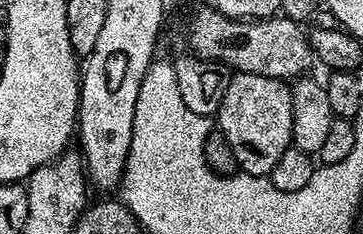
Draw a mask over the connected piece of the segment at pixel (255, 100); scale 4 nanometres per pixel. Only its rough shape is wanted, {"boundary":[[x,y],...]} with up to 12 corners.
{"boundary":[[235,72],[217,128],[238,171],[293,144],[291,84]]}

